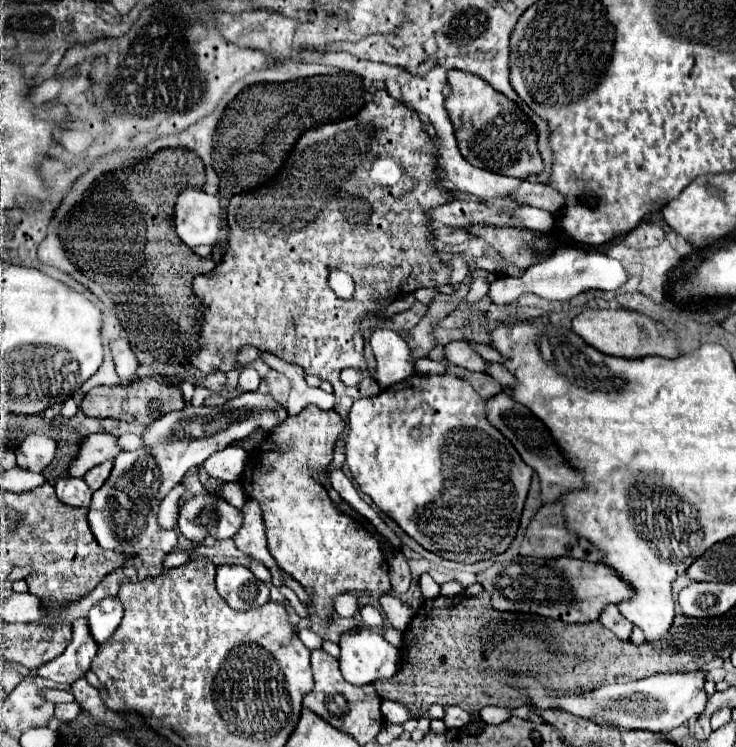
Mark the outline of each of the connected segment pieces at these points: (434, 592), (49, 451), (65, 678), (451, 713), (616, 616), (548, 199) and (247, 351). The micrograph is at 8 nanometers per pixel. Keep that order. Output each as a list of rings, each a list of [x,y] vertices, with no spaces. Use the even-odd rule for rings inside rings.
[[[423,573],[420,576],[419,585],[422,592],[422,598],[424,600],[429,600],[440,596],[440,586],[428,573]]]
[[[30,434],[18,448],[16,448],[16,462],[20,468],[42,472],[54,458],[56,442],[42,434]]]
[[[86,618],[74,620],[72,628],[74,628],[74,640],[64,650],[64,654],[60,654],[52,662],[42,664],[40,668],[30,670],[32,676],[48,678],[48,680],[54,680],[58,684],[64,684],[64,682],[72,684],[74,680],[82,678],[86,674],[86,670],[90,668],[90,664],[92,664],[92,660],[96,656],[98,644],[90,634]]]
[[[446,706],[442,720],[444,720],[446,728],[462,728],[470,722],[470,714],[458,706]]]
[[[610,604],[610,606],[606,606],[606,608],[600,612],[600,622],[602,622],[608,630],[612,630],[620,640],[628,640],[630,634],[632,634],[632,628],[634,628],[634,624],[628,622],[628,620],[618,612],[616,604]]]
[[[522,180],[518,190],[514,190],[510,194],[510,200],[514,200],[516,204],[526,204],[526,206],[546,210],[550,214],[560,212],[560,208],[564,206],[562,194],[558,194],[552,186],[540,184],[540,182],[530,182],[530,180]]]
[[[244,346],[242,350],[238,350],[238,356],[236,356],[236,360],[240,362],[240,366],[248,366],[248,364],[252,364],[258,358],[260,358],[260,350],[250,348],[250,346]]]

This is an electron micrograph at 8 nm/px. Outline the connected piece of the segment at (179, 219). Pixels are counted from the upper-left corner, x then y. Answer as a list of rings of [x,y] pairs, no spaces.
[[[184,188],[174,206],[174,230],[190,248],[198,244],[214,246],[220,232],[218,196],[206,194],[200,188]]]

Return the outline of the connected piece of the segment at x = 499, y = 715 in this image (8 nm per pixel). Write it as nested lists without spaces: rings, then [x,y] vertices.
[[[486,706],[480,710],[480,718],[486,722],[486,724],[502,724],[506,718],[510,716],[510,712],[506,708],[496,708],[496,706]]]

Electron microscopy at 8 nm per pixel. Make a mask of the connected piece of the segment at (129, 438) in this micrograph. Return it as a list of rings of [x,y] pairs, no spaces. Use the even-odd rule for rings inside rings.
[[[122,434],[120,438],[118,438],[118,446],[120,446],[120,450],[138,450],[140,446],[142,446],[142,438],[140,436],[136,436],[136,434]]]

